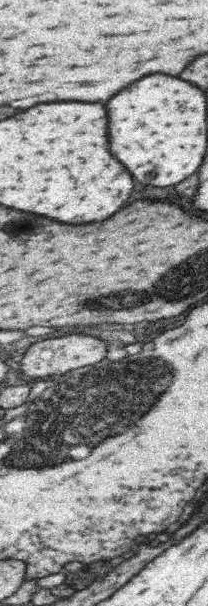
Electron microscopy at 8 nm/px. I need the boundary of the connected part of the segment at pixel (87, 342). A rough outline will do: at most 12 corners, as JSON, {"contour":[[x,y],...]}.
{"contour":[[66,335],[30,345],[23,375],[46,377],[94,365],[106,343]]}

